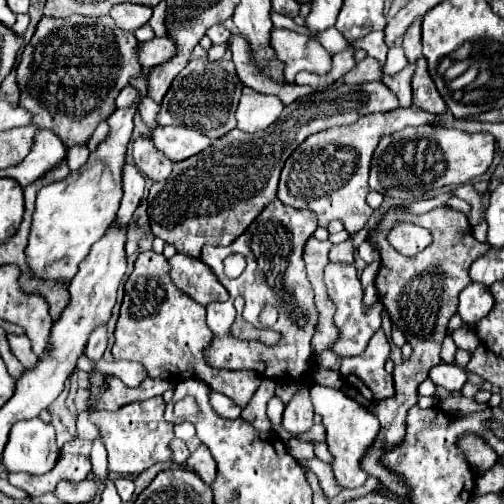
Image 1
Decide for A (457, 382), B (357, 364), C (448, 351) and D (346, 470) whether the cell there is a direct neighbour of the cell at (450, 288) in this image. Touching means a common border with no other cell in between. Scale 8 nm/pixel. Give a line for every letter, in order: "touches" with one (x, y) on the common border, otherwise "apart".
A: touches (431, 368)
B: touches (394, 389)
C: touches (441, 348)
D: touches (371, 443)

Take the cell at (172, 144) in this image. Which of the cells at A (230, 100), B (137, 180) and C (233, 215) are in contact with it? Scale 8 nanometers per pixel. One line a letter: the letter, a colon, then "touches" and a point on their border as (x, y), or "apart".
A: touches (188, 127)
B: apart
C: touches (193, 155)

